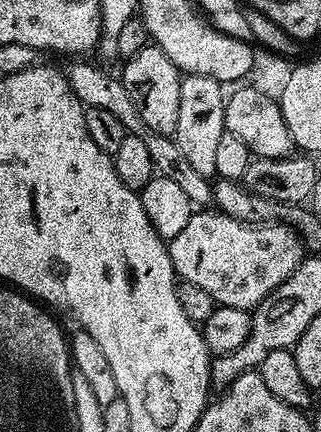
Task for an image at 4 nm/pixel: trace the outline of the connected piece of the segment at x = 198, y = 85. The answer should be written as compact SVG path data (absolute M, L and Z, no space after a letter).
M186 74L179 82L181 104L177 106L177 127L173 134L177 147L181 147L185 159L200 175L208 179L216 176L217 146L221 135L227 132L225 127L224 86L217 79L209 79L209 75Z

